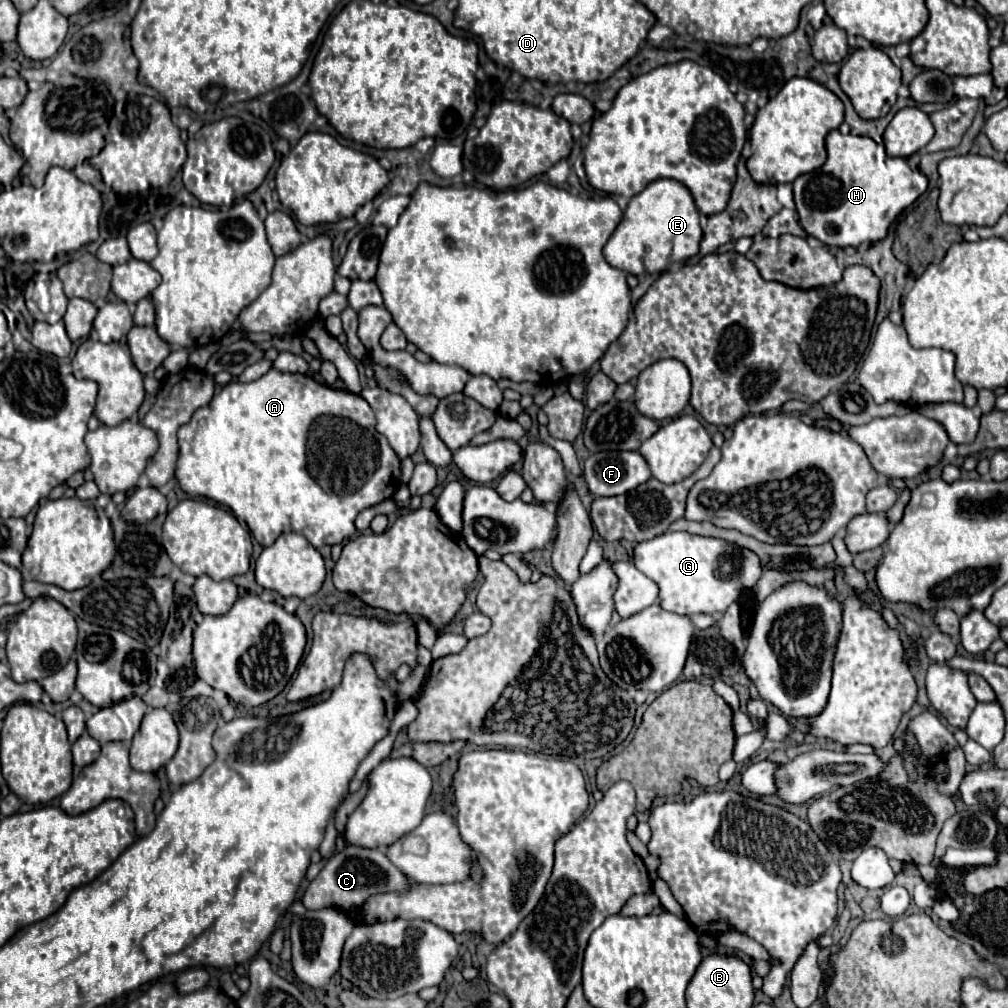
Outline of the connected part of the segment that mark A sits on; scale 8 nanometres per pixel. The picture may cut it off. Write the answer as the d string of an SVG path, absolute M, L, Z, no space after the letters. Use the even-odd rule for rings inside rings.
M271 369L269 373L265 373L261 379L251 381L251 383L239 383L239 381L231 381L227 383L221 393L217 393L211 403L207 407L199 407L191 421L187 425L183 425L179 429L179 459L177 459L177 469L175 469L175 477L181 485L181 489L191 495L191 497L207 497L213 499L225 507L229 507L233 511L233 515L237 519L243 519L247 523L247 527L251 529L253 537L257 539L257 543L261 547L269 547L275 543L275 539L281 533L301 533L303 537L307 537L307 541L313 547L323 547L323 545L335 545L335 543L343 543L345 539L353 537L355 533L355 517L367 509L373 507L385 499L389 499L397 485L399 485L399 477L401 477L401 463L399 457L395 455L395 451L389 447L387 439L377 433L375 429L375 415L373 409L367 405L367 401L363 401L363 397L349 393L349 391L341 391L341 389L331 389L327 385L317 383L315 379L307 377L307 375L297 375L297 373L281 373L277 369Z

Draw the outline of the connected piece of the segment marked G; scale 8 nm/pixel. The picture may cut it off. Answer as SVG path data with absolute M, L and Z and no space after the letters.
M665 531L649 541L641 541L633 553L635 567L659 585L663 609L693 615L721 615L743 589L751 589L761 573L759 557L743 547L715 537L701 537L685 531Z

